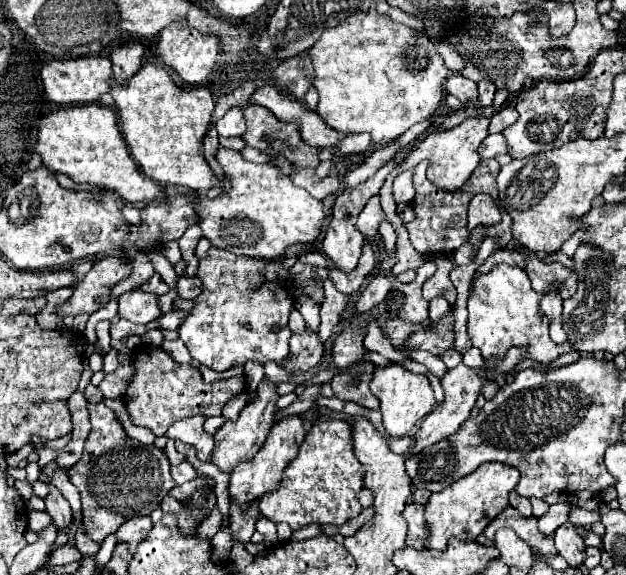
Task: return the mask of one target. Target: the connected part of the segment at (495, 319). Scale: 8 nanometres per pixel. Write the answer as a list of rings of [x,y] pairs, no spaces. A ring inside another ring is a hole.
[[[498,264],[488,274],[472,280],[468,298],[468,336],[476,348],[480,348],[484,360],[490,356],[504,356],[510,346],[530,346],[528,358],[548,364],[560,354],[566,354],[566,342],[556,344],[548,336],[548,320],[540,312],[542,294],[534,292],[526,270],[518,266]]]

